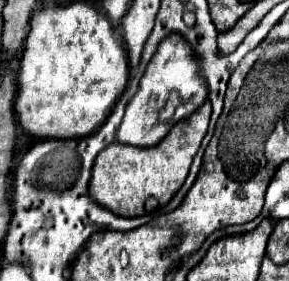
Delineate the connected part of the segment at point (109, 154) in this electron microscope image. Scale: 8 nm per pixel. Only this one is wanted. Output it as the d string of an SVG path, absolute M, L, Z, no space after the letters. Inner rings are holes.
M205 101L195 113L177 121L167 133L167 137L153 147L133 147L119 141L105 147L105 151L97 155L93 165L93 177L89 183L91 197L99 205L123 217L145 215L145 201L149 197L155 197L159 207L167 205L171 197L181 189L189 173L193 155L197 153L205 137L205 131L209 127L209 115L211 115L211 107Z

